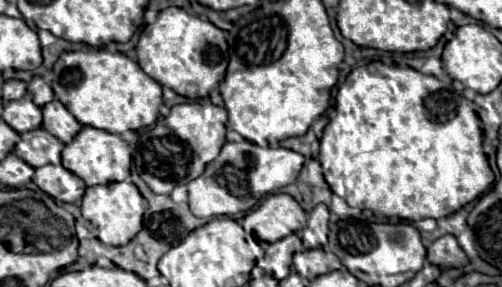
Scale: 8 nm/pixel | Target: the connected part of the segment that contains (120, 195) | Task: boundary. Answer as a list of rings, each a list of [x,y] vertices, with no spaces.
[[[112,182],[88,188],[82,200],[82,216],[98,230],[98,240],[108,246],[124,246],[142,230],[146,202],[132,182]]]

